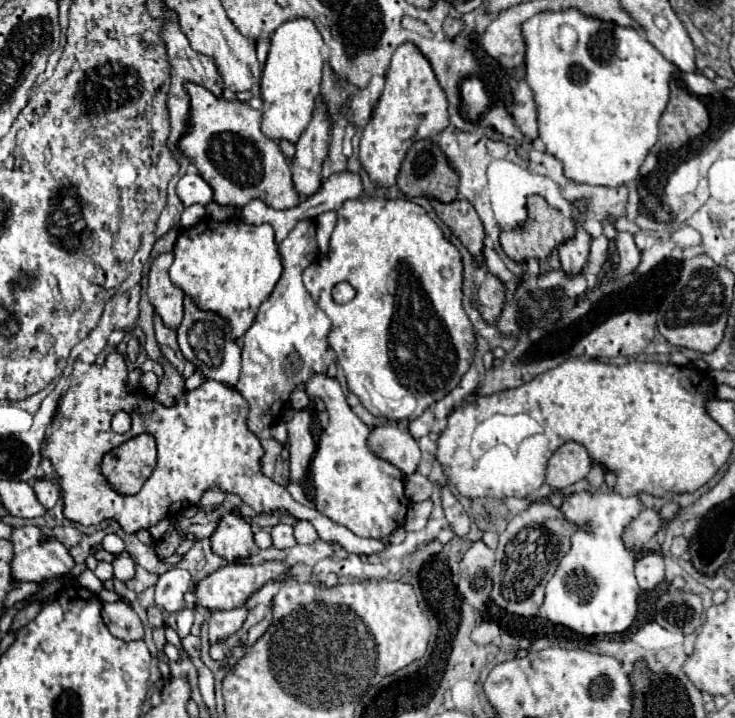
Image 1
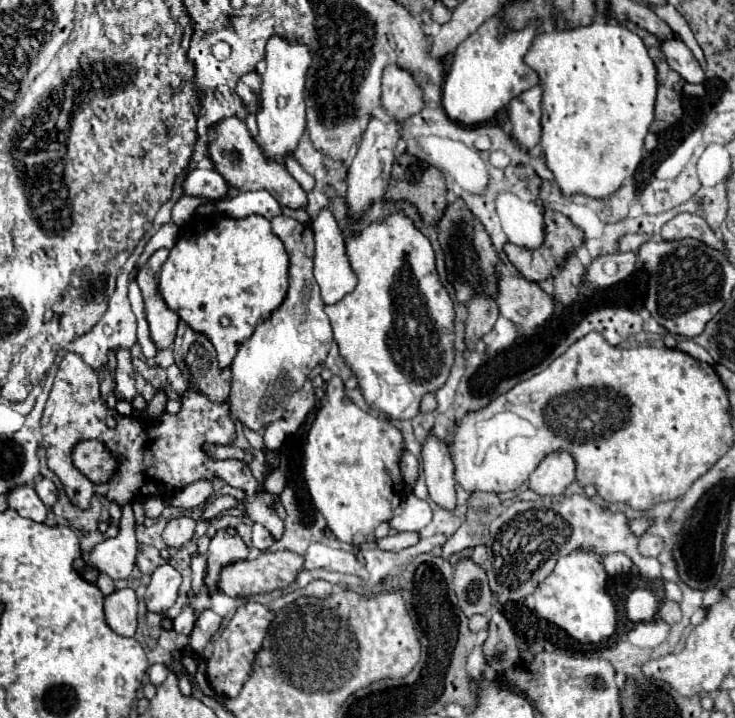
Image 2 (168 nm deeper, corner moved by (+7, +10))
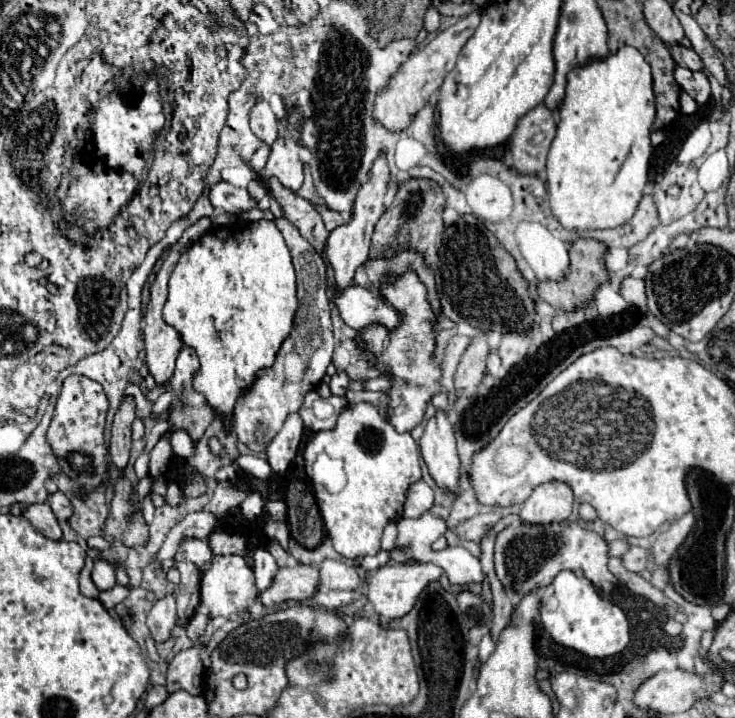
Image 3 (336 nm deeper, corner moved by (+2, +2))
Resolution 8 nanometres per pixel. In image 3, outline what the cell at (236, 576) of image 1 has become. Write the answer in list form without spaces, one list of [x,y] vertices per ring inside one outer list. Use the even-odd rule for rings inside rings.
[[[282,566],[278,568],[270,588],[258,592],[258,600],[264,606],[276,606],[288,600],[308,600],[316,592],[318,568],[316,566]]]

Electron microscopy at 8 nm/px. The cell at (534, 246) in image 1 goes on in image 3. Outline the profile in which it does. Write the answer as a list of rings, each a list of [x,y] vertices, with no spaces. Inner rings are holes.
[[[584,238],[574,240],[568,248],[570,268],[566,276],[560,282],[542,280],[538,284],[538,296],[546,300],[550,306],[554,306],[556,310],[574,310],[576,306],[584,306],[592,298],[594,288],[602,282],[608,282],[608,272],[604,266],[604,252],[606,252],[606,246],[598,240],[584,240]]]

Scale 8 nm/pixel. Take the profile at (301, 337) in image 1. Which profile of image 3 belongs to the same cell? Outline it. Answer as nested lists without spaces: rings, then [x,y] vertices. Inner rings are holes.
[[[274,220],[278,230],[282,232],[286,246],[292,254],[292,262],[296,268],[296,286],[298,286],[298,310],[294,316],[294,326],[288,338],[282,342],[276,360],[270,368],[262,368],[256,372],[252,386],[238,396],[234,406],[234,430],[238,440],[242,440],[252,452],[262,452],[268,448],[270,440],[278,434],[288,414],[298,412],[304,402],[306,392],[314,390],[326,368],[332,362],[334,352],[334,338],[332,338],[332,318],[330,318],[330,304],[326,298],[326,264],[320,252],[312,248],[308,240],[304,240],[298,228],[286,220]],[[296,354],[296,360],[292,360]]]

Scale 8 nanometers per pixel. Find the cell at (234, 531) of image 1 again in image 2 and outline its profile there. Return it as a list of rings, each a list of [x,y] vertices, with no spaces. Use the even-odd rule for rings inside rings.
[[[233,528],[227,530],[219,530],[209,544],[209,558],[207,558],[207,576],[205,576],[205,588],[209,594],[217,594],[219,592],[219,574],[225,566],[235,564],[239,560],[247,560],[249,558],[249,548],[245,546],[245,542],[237,536],[237,532]]]

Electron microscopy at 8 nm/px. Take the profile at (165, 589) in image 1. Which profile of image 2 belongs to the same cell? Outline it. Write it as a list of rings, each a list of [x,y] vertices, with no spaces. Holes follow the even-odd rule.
[[[171,564],[159,566],[151,576],[151,584],[147,586],[143,598],[147,610],[153,614],[163,614],[165,610],[169,610],[177,600],[179,586],[181,586],[181,574]]]

